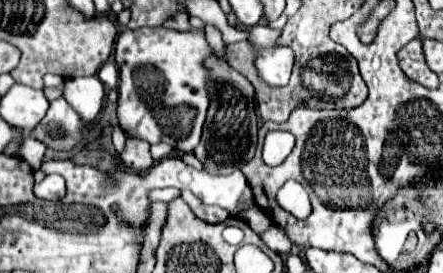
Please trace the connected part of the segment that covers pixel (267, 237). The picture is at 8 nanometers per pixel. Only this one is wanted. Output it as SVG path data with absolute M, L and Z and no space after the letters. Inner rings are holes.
M270 223L270 227L262 233L258 233L258 237L264 241L264 245L280 255L290 255L292 253L292 241L288 237L288 233L278 227L276 223Z

